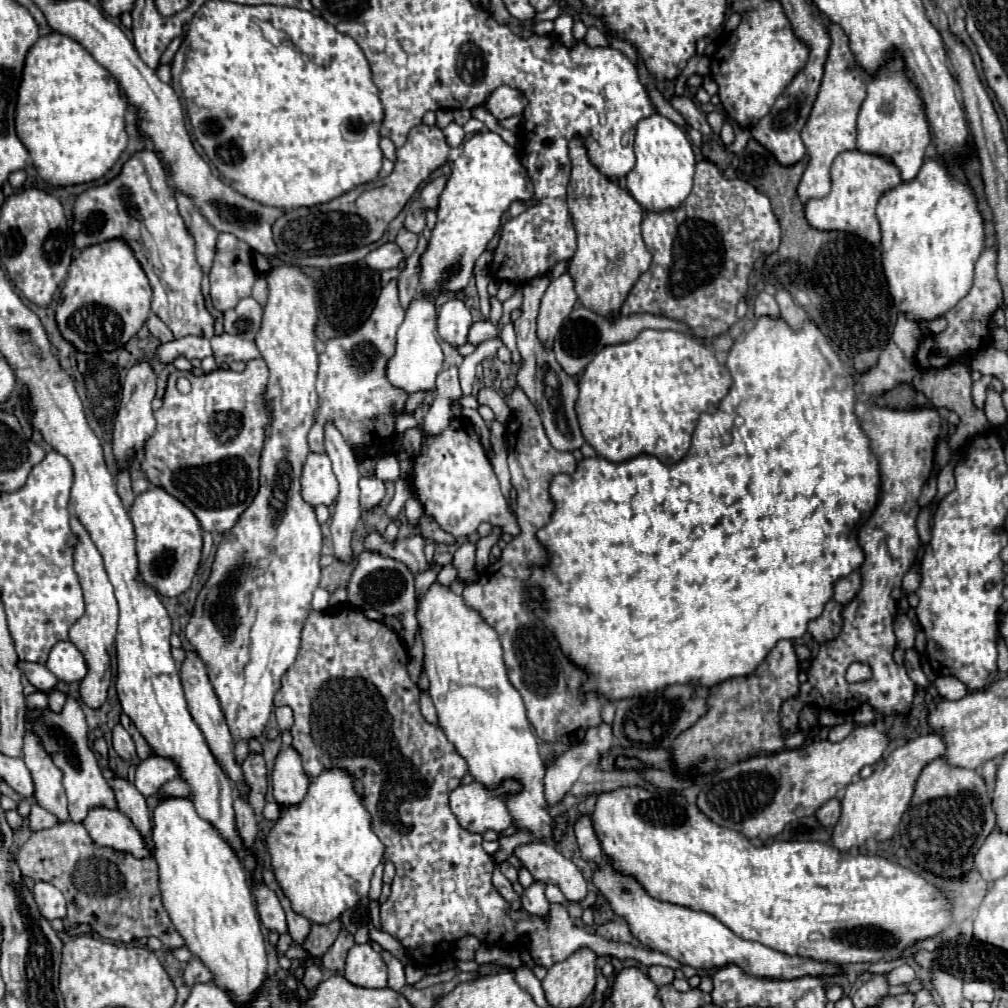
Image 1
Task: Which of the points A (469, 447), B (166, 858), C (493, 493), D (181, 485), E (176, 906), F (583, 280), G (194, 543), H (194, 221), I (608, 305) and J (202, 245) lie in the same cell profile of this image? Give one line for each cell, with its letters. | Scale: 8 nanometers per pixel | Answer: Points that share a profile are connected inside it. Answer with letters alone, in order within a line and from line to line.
A C
B E
D
F I
G
H J

